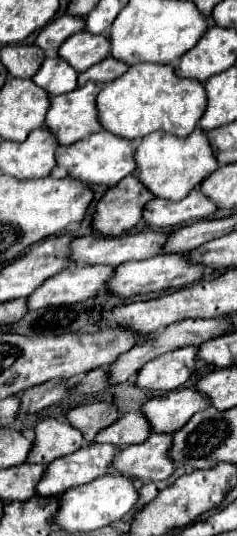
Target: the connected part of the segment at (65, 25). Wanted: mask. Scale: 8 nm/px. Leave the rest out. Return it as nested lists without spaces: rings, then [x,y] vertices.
[[[60,16],[46,24],[42,32],[36,38],[36,46],[44,50],[46,56],[54,56],[60,48],[60,44],[70,38],[72,34],[80,32],[84,28],[84,18],[82,16]]]

